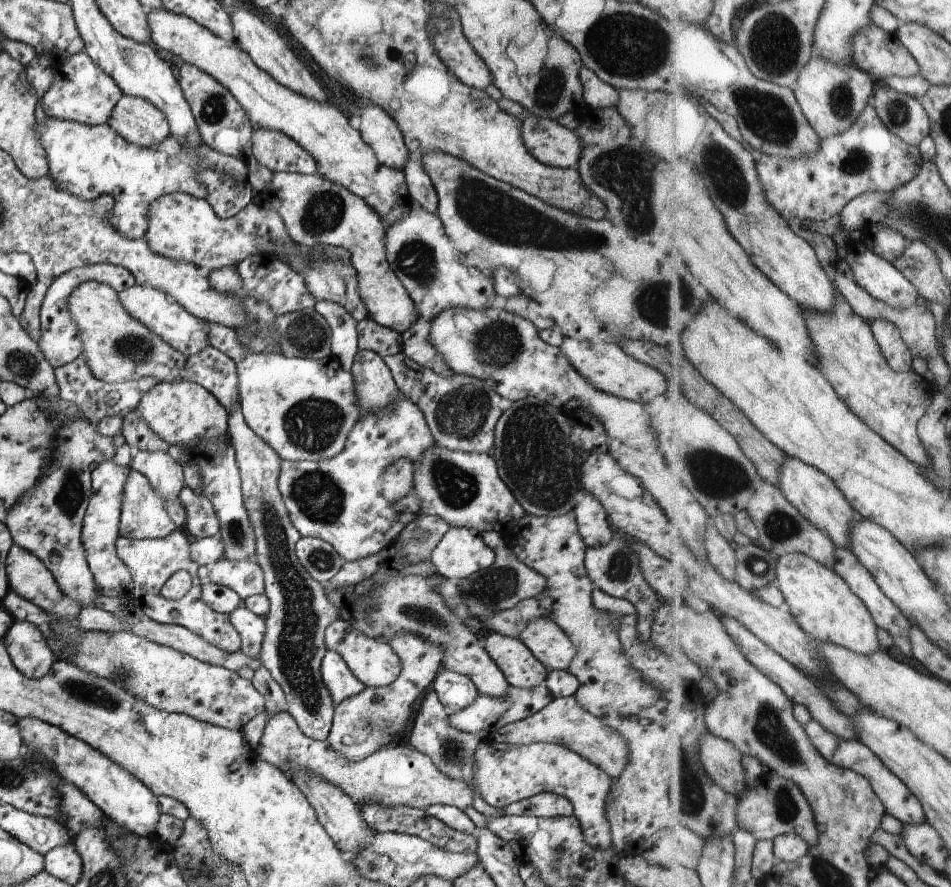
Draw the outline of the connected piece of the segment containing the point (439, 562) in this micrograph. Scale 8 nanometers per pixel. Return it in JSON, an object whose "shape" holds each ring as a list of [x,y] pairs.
{"shape":[[[449,527],[428,558],[429,564],[443,579],[456,583],[474,572],[486,569],[494,559],[494,552],[474,530]]]}

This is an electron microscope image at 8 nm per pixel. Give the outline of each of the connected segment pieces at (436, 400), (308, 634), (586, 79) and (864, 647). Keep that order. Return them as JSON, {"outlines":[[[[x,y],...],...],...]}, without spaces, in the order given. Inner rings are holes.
{"outlines":[[[[401,350],[382,359],[398,392],[424,414],[426,425],[437,446],[463,452],[490,453],[493,429],[502,413],[499,409],[501,397],[492,388],[482,380],[467,375],[439,376],[408,359]]],[[[239,402],[232,404],[227,416],[226,433],[231,446],[234,448],[234,457],[240,476],[243,506],[246,508],[253,529],[256,544],[254,554],[257,557],[256,563],[263,573],[263,593],[268,600],[268,611],[264,616],[265,632],[258,659],[260,664],[271,673],[273,680],[281,687],[286,698],[285,712],[292,716],[299,730],[314,741],[323,741],[332,723],[334,706],[332,705],[332,698],[329,696],[320,677],[320,662],[327,651],[324,645],[324,630],[328,624],[331,624],[335,619],[339,619],[338,608],[326,599],[322,584],[307,574],[307,571],[304,570],[295,556],[293,545],[297,542],[300,534],[289,520],[282,496],[278,491],[281,459],[262,438],[259,438],[245,424]]],[[[581,67],[578,72],[582,84],[582,100],[592,110],[605,107],[615,107],[618,92],[610,84],[599,80],[599,77],[587,67]]],[[[793,552],[780,557],[778,581],[781,590],[785,593],[787,608],[793,613],[801,628],[808,632],[816,642],[836,644],[864,655],[872,655],[885,650],[879,642],[877,632],[880,626],[871,609],[858,594],[855,594],[851,585],[834,568],[821,564],[803,552]]]]}

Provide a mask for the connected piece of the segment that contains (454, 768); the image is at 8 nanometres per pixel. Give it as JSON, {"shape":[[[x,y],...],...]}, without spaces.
{"shape":[[[431,688],[425,696],[422,696],[419,710],[413,716],[413,724],[409,730],[409,744],[421,754],[431,759],[435,768],[442,772],[443,775],[452,778],[453,780],[463,781],[472,790],[472,808],[484,817],[499,817],[503,809],[489,806],[481,800],[481,797],[476,793],[476,789],[472,784],[472,764],[474,763],[474,752],[478,744],[482,742],[476,736],[464,733],[463,731],[453,728],[447,720],[448,712],[442,707],[438,701],[435,692]]]}

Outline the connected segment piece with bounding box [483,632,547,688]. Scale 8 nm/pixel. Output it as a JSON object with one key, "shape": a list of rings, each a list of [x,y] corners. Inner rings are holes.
{"shape":[[[493,632],[485,638],[483,648],[502,672],[508,685],[533,688],[546,677],[547,668],[516,636]]]}

